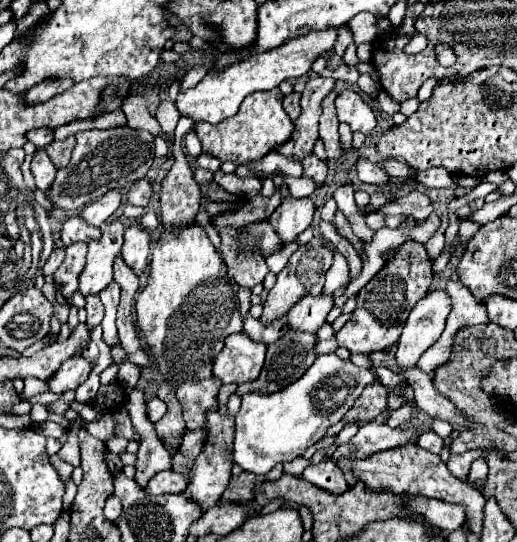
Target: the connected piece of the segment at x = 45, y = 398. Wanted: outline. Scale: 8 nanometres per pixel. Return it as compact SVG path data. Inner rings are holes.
M46 391L32 398L24 398L24 395L22 393L20 393L19 396L22 401L27 401L31 405L36 403L42 404L42 405L49 405L55 402L56 400L58 400L61 397L61 394L56 394L50 391Z

